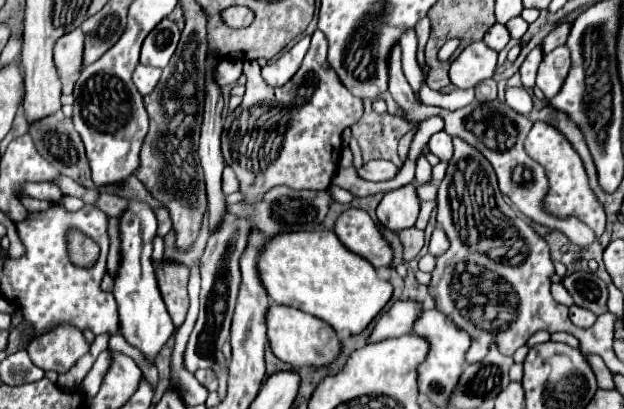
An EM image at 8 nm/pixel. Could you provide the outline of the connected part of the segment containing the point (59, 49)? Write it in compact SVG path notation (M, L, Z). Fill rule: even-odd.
M76 29L62 39L58 39L54 47L54 63L60 79L76 79L82 69L82 53L84 53L84 33Z

